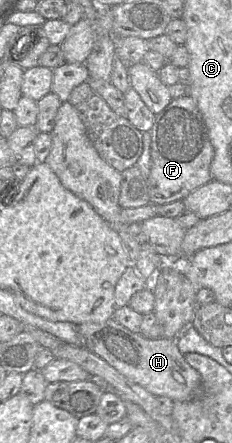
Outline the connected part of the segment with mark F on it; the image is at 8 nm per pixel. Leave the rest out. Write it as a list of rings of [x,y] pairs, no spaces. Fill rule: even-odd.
[[[190,95],[172,99],[168,106],[156,115],[150,134],[151,169],[147,179],[149,204],[164,205],[182,200],[193,190],[213,180],[210,165],[214,157],[214,148],[203,115]]]

